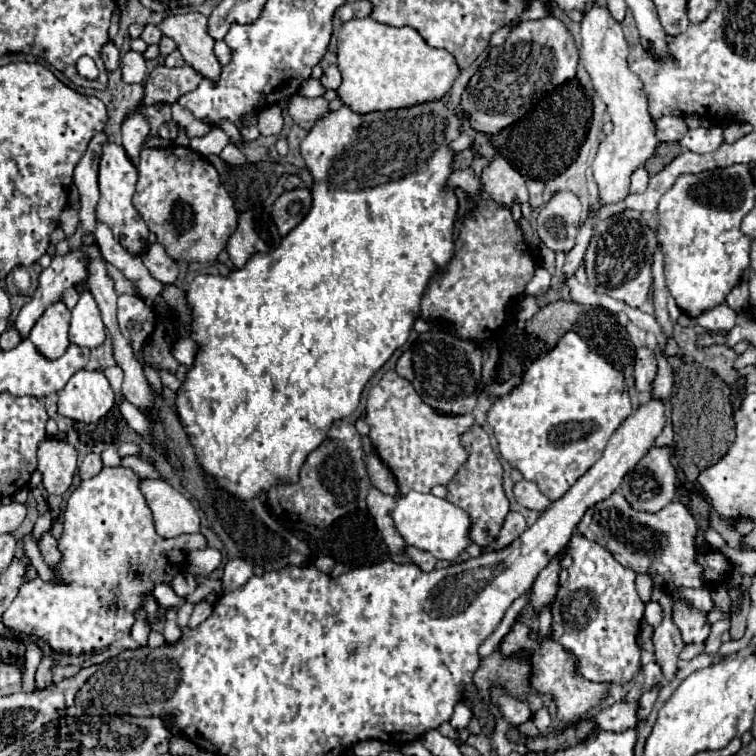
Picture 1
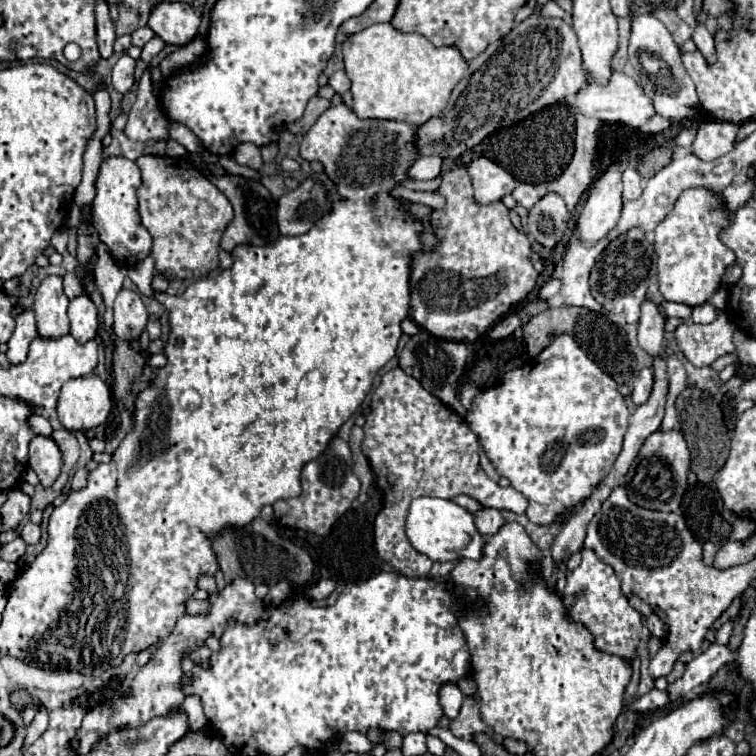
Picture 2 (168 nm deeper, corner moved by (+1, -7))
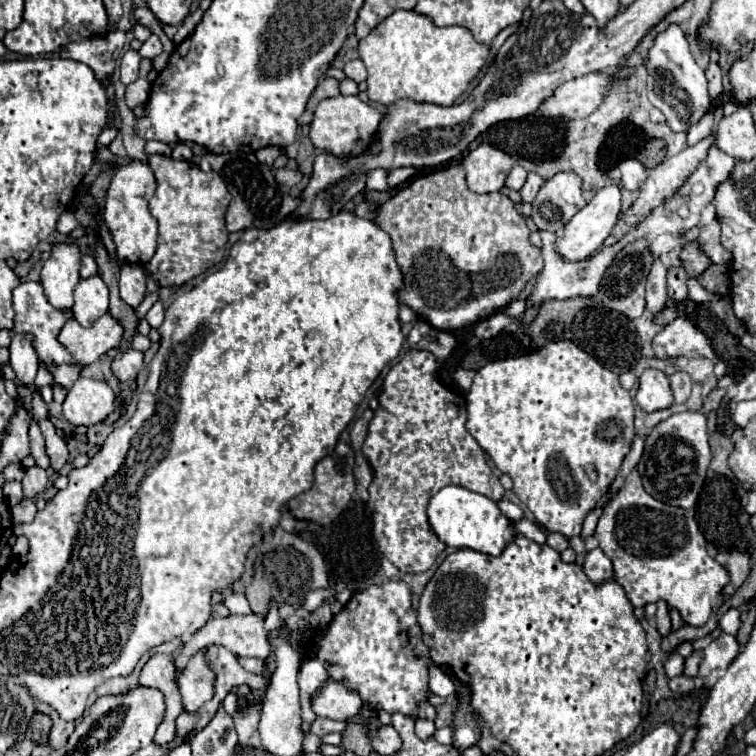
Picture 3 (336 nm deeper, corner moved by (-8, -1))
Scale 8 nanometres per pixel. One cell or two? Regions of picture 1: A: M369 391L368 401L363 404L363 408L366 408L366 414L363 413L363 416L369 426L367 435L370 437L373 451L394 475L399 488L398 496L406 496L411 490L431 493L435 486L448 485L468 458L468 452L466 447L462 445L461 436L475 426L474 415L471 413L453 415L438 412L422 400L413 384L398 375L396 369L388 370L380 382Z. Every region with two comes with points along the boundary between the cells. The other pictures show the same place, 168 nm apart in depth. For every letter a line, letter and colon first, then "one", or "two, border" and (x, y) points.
A: one

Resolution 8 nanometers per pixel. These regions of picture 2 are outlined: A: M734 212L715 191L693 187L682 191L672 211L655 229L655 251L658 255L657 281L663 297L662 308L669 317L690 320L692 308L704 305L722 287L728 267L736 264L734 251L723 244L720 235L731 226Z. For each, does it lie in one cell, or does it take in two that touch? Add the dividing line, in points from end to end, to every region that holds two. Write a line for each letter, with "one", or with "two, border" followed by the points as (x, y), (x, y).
A: two, border (664, 301), (680, 302), (687, 304), (691, 308)

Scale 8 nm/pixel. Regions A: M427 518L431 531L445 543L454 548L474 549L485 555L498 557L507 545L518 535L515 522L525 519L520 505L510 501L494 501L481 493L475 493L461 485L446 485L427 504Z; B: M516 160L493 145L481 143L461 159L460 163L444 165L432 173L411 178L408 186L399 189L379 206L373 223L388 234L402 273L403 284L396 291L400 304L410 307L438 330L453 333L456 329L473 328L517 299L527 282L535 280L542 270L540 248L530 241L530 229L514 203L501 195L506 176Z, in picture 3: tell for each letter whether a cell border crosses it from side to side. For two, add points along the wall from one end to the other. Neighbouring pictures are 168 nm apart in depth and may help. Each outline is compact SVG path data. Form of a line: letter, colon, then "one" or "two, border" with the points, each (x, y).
A: two, border (497, 502), (497, 506), (515, 521)
B: two, border (460, 162), (464, 170), (465, 182), (471, 190), (479, 193), (499, 192)

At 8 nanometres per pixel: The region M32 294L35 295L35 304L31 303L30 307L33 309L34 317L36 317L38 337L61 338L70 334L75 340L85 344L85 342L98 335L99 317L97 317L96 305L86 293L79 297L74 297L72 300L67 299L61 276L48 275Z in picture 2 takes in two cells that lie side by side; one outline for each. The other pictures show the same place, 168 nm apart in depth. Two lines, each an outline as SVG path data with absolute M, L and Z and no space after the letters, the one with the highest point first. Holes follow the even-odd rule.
M48 275L32 294L35 295L35 304L31 303L30 307L36 317L38 337L61 338L69 334L70 299L65 296L63 278Z
M86 293L74 297L74 299L70 300L68 307L69 334L82 344L96 337L98 335L97 329L99 329L98 310L89 297Z

